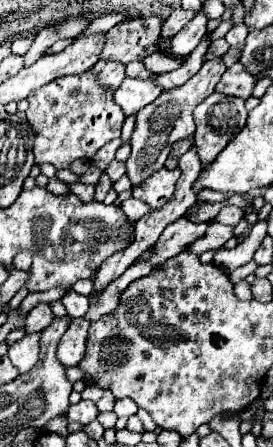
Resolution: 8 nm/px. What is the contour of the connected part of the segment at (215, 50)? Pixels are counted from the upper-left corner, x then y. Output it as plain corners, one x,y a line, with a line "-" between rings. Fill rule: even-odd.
216,39
216,41
208,47
208,53
204,55
204,63
210,61
210,59
214,59
214,57
222,57
226,51
228,51
226,39

